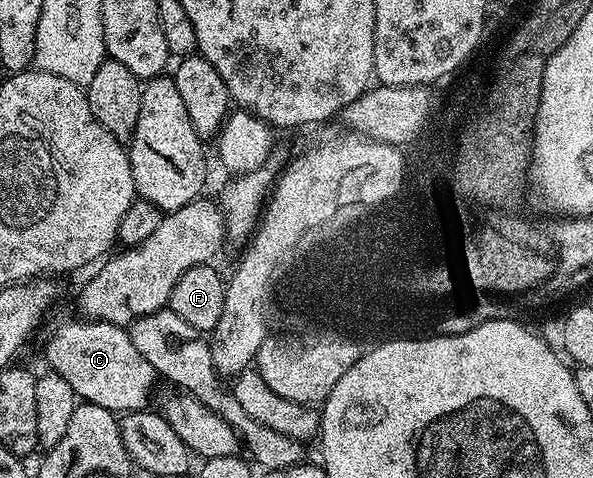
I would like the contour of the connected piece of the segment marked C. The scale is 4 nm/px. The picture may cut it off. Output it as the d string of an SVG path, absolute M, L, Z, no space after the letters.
M76 318L61 324L45 344L45 360L52 371L59 373L63 382L84 403L103 406L114 414L140 412L148 409L153 383L158 383L157 371L135 350L128 331L122 325L102 320Z

